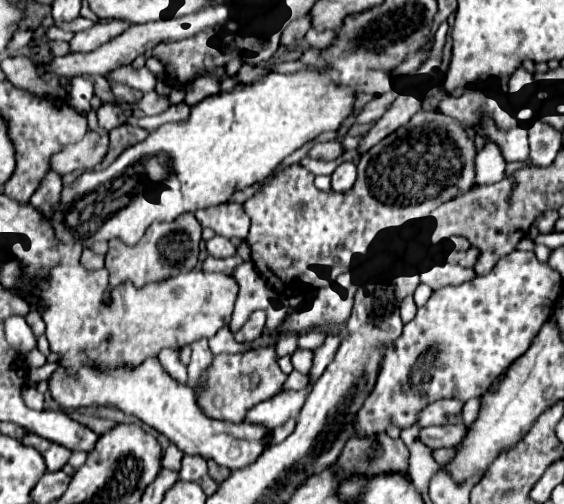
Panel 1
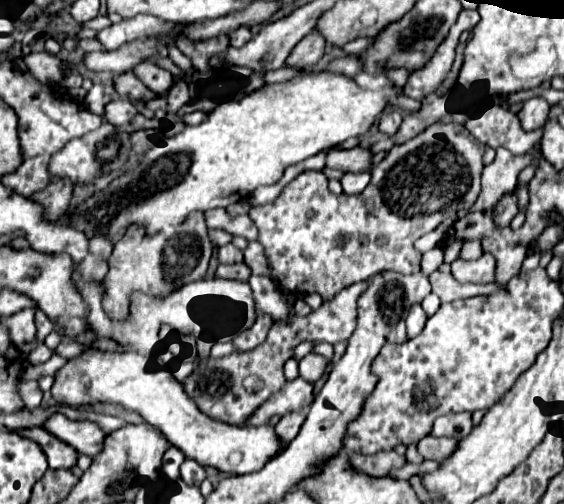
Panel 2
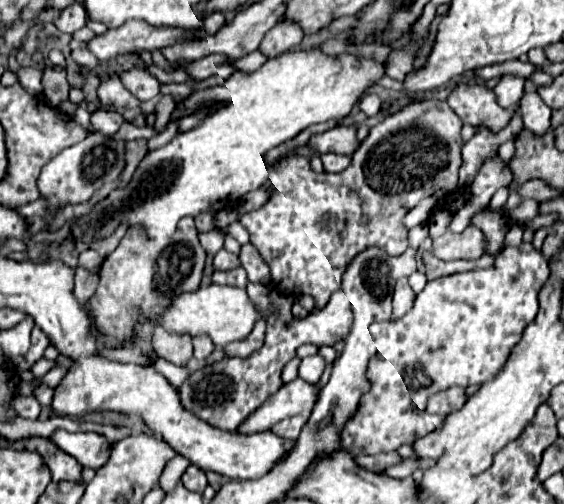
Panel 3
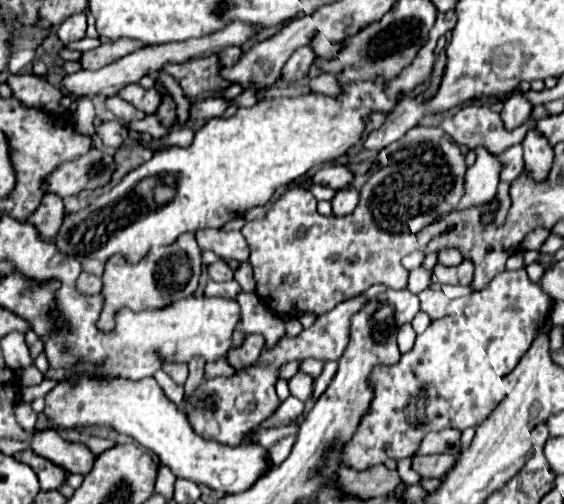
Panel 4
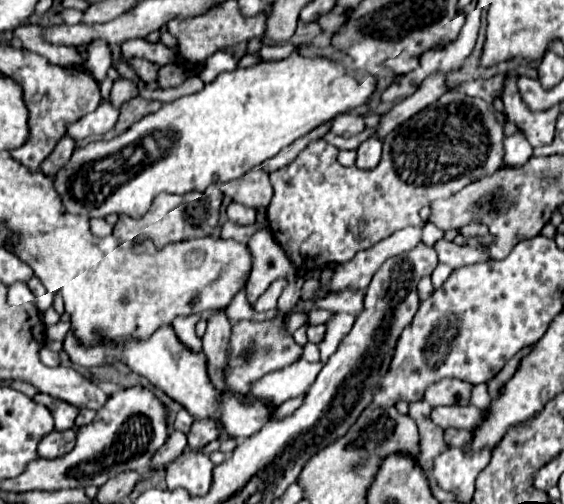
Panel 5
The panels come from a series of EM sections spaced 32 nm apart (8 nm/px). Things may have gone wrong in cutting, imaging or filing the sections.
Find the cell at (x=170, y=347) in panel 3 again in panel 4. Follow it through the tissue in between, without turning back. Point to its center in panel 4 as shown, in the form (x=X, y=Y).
(x=178, y=373)

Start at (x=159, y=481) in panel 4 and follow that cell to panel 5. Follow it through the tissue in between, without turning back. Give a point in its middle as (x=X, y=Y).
(x=184, y=421)

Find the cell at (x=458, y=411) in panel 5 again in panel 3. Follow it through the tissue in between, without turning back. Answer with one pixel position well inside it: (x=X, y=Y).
(x=431, y=447)

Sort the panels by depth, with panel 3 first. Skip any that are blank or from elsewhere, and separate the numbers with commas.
3, 2, 4, 1, 5

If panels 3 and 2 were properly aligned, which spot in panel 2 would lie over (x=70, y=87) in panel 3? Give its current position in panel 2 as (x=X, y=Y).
(x=82, y=75)

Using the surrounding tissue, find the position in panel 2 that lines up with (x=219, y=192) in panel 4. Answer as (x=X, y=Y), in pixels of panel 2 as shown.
(x=230, y=172)

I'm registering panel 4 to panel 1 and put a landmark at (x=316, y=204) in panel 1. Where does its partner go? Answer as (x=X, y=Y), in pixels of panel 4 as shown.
(x=317, y=230)

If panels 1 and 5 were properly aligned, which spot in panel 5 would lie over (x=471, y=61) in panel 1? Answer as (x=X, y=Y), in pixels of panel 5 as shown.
(x=502, y=44)

